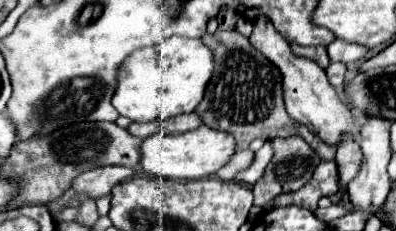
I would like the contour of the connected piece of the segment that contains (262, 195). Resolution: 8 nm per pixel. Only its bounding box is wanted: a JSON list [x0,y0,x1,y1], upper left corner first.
[253,136,321,208]

